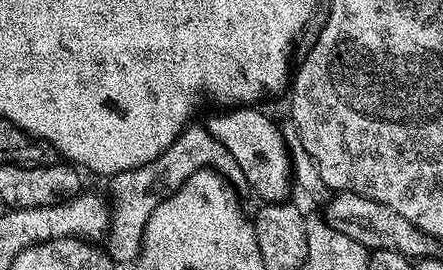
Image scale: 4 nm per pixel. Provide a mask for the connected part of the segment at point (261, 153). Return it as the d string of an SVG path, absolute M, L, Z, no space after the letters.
M235 106L221 110L206 122L207 131L227 147L229 153L244 172L246 185L261 199L261 202L279 204L285 202L292 190L293 168L287 138L273 121L255 106Z

